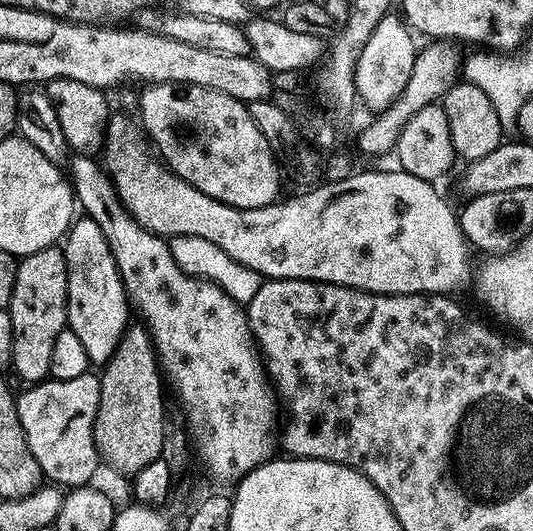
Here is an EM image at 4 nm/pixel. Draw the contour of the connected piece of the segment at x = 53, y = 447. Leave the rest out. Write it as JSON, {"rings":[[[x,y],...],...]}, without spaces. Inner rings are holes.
{"rings":[[[87,371],[79,374],[79,378],[46,378],[26,388],[29,389],[22,396],[20,393],[16,397],[17,413],[27,446],[41,467],[42,477],[57,486],[88,485],[99,463],[93,431],[99,410],[100,375]]]}

